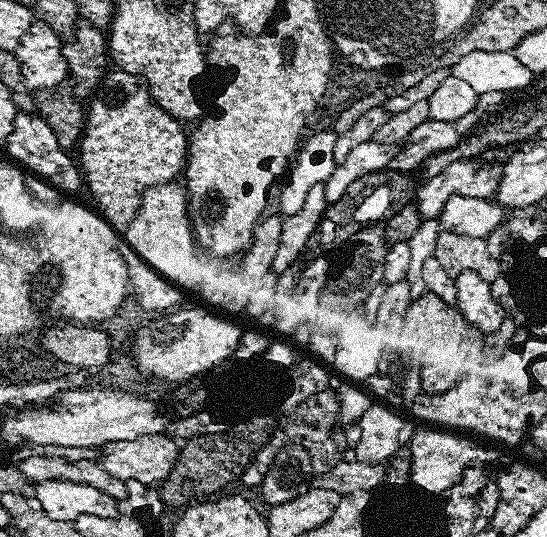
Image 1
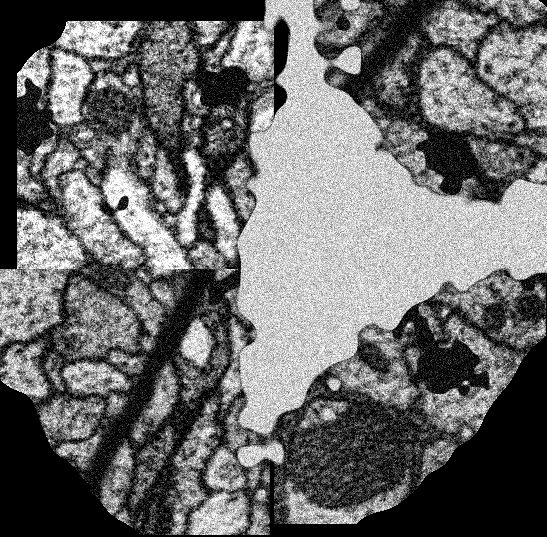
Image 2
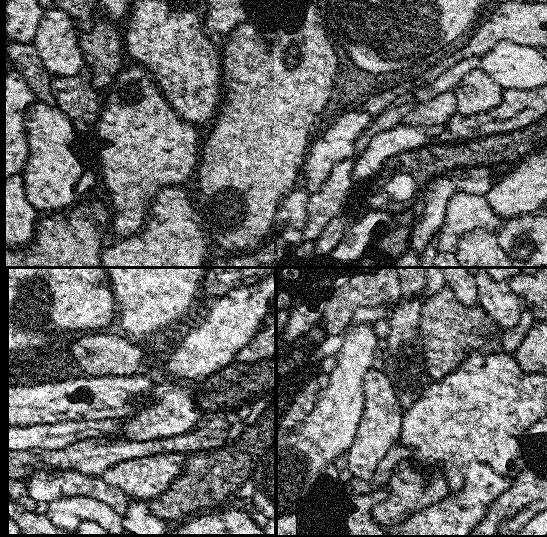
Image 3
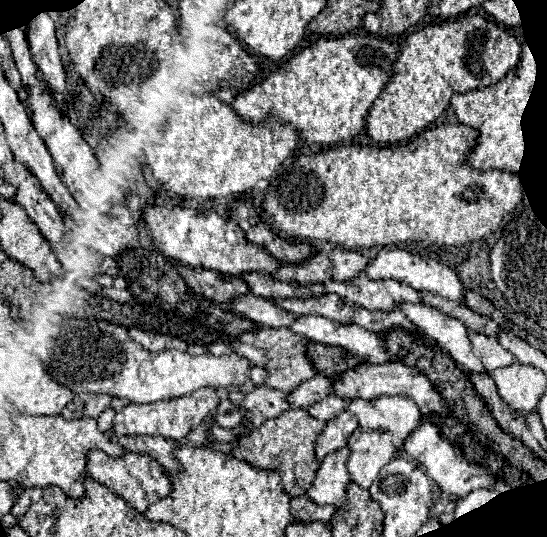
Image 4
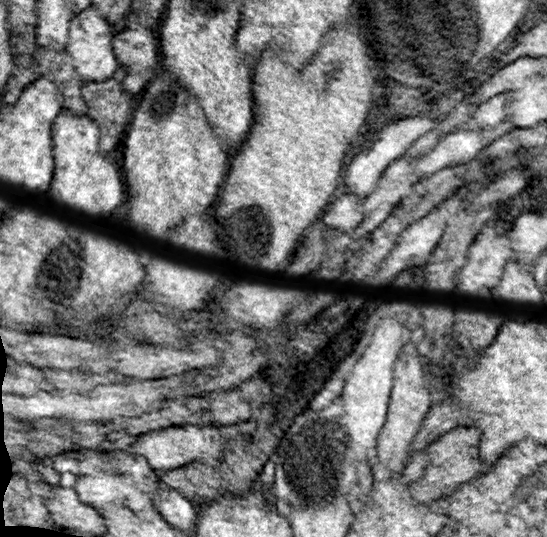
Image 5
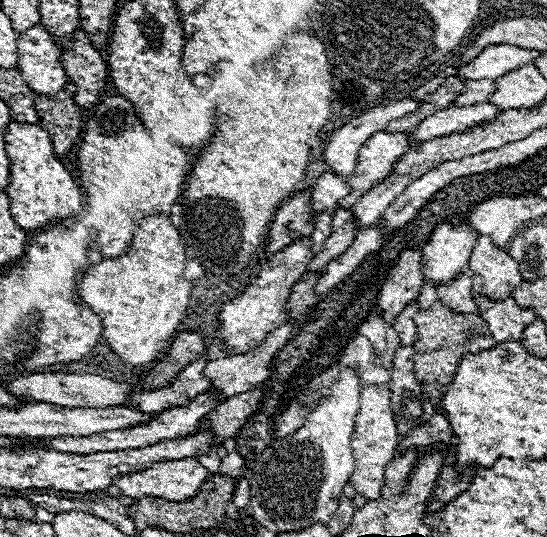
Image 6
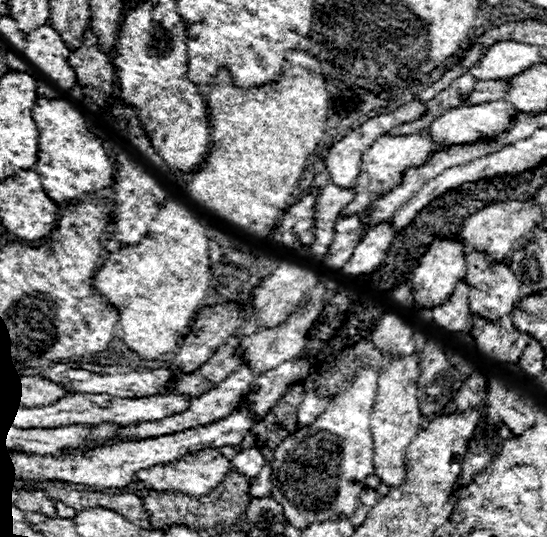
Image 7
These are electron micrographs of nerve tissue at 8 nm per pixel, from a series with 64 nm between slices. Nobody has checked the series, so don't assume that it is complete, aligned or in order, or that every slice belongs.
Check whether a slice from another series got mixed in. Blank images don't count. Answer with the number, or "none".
none

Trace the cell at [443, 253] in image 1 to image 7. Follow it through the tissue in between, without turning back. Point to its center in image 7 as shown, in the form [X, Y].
[493, 291]

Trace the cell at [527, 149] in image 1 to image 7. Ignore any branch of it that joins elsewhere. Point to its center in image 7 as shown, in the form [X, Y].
[498, 228]

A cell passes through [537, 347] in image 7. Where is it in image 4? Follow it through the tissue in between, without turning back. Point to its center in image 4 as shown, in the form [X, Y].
[302, 509]

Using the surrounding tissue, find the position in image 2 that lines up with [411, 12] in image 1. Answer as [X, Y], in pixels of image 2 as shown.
[328, 483]

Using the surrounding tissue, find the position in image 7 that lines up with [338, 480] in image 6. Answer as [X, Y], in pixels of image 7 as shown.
[360, 462]

